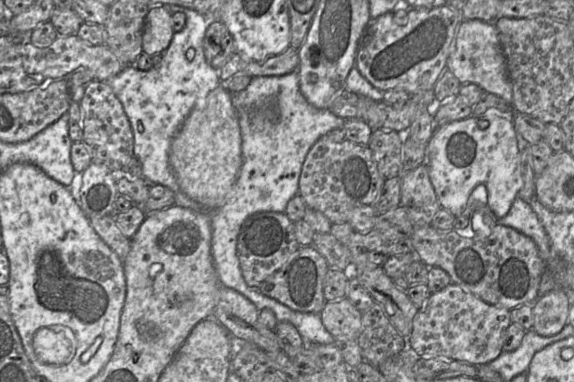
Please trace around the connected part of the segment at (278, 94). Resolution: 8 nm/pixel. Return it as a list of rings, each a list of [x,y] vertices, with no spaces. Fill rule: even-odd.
[[[297,70],[281,76],[252,77],[244,91],[232,95],[232,103],[237,112],[240,128],[242,166],[224,201],[214,210],[205,211],[210,215],[212,226],[211,254],[220,284],[245,296],[259,311],[265,308],[272,310],[278,322],[286,321],[293,324],[306,343],[335,344],[335,338],[326,330],[319,314],[294,311],[282,303],[263,295],[258,288],[247,285],[240,269],[237,241],[242,225],[250,216],[260,212],[285,213],[288,202],[299,193],[300,174],[309,150],[322,136],[333,129],[343,128],[345,119],[337,117],[328,109],[316,108],[307,101],[299,88]],[[268,100],[274,102],[274,112],[268,111],[255,116],[250,115],[249,112],[253,107],[258,107]]]

